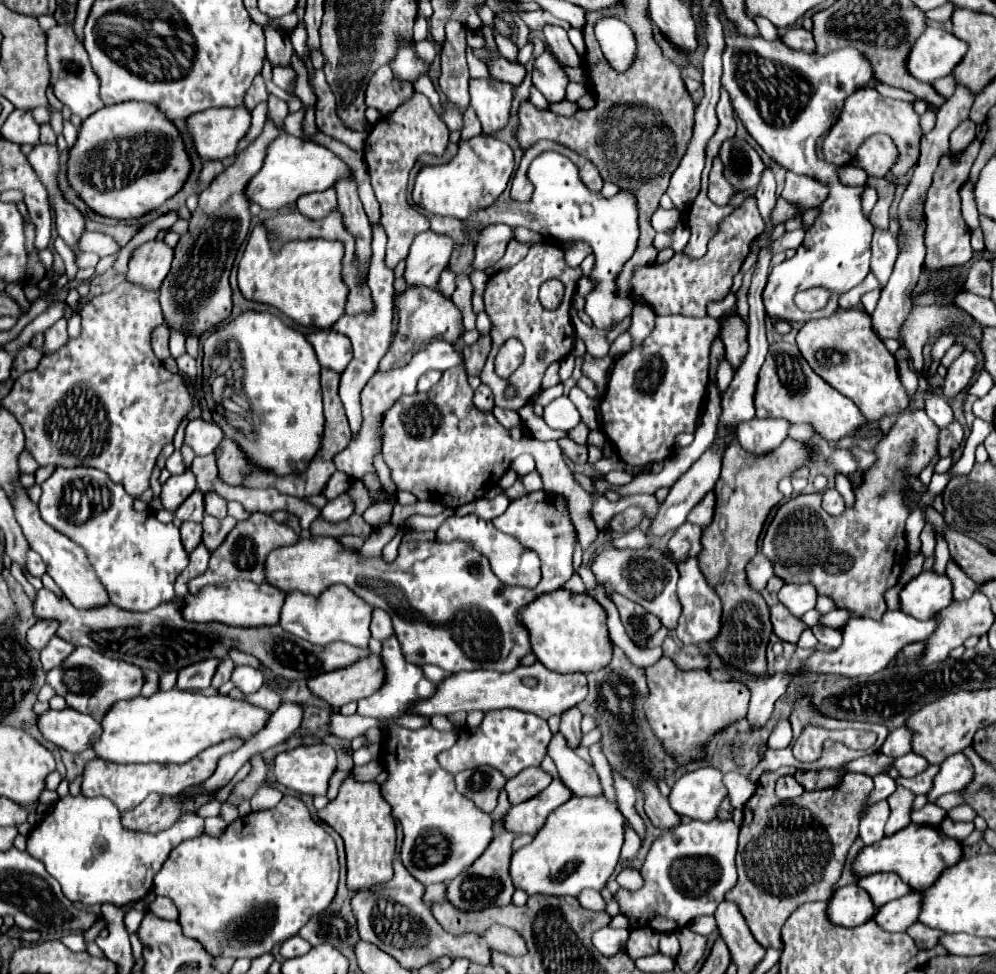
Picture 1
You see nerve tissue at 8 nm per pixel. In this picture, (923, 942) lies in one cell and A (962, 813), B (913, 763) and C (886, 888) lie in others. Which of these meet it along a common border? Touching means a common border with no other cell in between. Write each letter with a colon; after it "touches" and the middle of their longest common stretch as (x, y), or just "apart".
A: apart
B: apart
C: apart

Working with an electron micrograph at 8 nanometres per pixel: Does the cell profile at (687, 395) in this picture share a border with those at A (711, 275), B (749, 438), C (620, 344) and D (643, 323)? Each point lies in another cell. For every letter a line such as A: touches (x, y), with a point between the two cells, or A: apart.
A: touches (683, 315)
B: apart
C: touches (624, 353)
D: touches (648, 335)

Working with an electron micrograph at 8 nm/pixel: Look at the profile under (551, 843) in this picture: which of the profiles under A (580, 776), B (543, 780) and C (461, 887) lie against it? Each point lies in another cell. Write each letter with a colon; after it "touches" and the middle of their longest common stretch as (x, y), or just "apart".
A: touches (588, 795)
B: apart
C: touches (509, 871)

